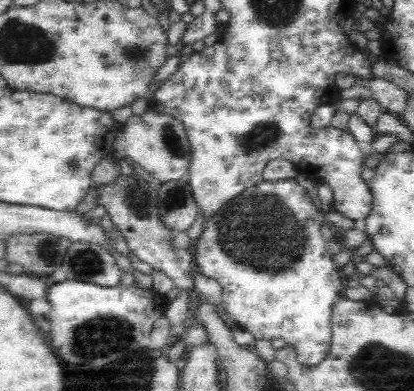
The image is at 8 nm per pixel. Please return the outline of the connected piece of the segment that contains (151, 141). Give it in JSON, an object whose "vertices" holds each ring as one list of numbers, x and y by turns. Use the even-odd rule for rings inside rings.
{"vertices":[[148,109,141,115,132,115,123,126,114,143,113,157,118,161,126,156,141,166,156,182,180,180,188,173,190,147,186,131,177,118]]}

